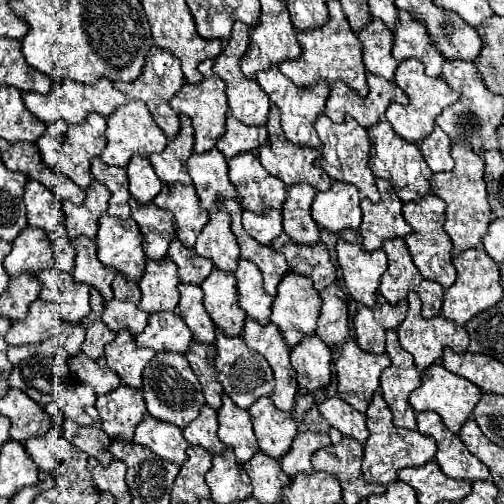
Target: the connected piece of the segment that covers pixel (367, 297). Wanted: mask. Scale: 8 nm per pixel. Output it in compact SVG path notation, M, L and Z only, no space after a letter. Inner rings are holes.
M340 231L336 255L350 295L366 307L376 307L376 291L388 263L384 251L366 253L358 231Z

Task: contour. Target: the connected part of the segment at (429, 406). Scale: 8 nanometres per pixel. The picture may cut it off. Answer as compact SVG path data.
M434 363L432 367L428 367L426 371L420 373L422 375L422 385L410 395L410 405L416 413L422 413L422 411L436 411L444 425L452 431L452 433L460 433L462 425L468 421L468 417L472 415L478 399L482 397L482 391L480 387L476 387L474 383L470 383L468 379L464 377L458 377L454 373L450 373L444 365L440 363Z

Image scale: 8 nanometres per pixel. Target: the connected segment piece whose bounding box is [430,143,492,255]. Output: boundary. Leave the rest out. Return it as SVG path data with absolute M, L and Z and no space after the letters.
M452 145L452 157L454 157L454 169L448 173L434 173L430 179L432 193L442 197L446 201L446 223L444 231L452 239L452 253L460 255L466 249L478 247L484 233L488 233L488 225L492 221L490 203L486 197L486 183L484 183L484 161L472 153L466 145Z

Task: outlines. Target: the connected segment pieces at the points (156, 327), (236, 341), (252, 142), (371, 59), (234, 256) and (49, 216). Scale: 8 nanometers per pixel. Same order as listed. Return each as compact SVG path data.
M176 313L150 315L146 329L136 337L138 347L154 349L156 353L180 353L186 355L192 343L192 331Z
M216 331L216 371L218 381L224 387L224 393L240 407L250 409L252 403L264 395L272 395L274 391L274 371L258 351L250 349L242 337L226 337L222 331Z
M230 115L226 119L226 135L216 143L216 149L224 153L224 157L230 161L238 153L258 151L266 143L268 143L266 127L248 127Z
M374 19L360 35L364 47L364 65L372 75L380 75L388 81L394 81L394 71L398 69L396 59L392 57L394 35L384 23Z
M218 203L218 207L214 207L208 213L210 213L210 221L198 235L194 251L206 259L212 259L216 269L234 273L240 259L240 247L230 231L228 213L224 211L222 203Z
M36 181L26 183L24 203L26 203L26 219L30 227L44 229L48 237L68 235L60 199L52 191L48 191L42 183Z

